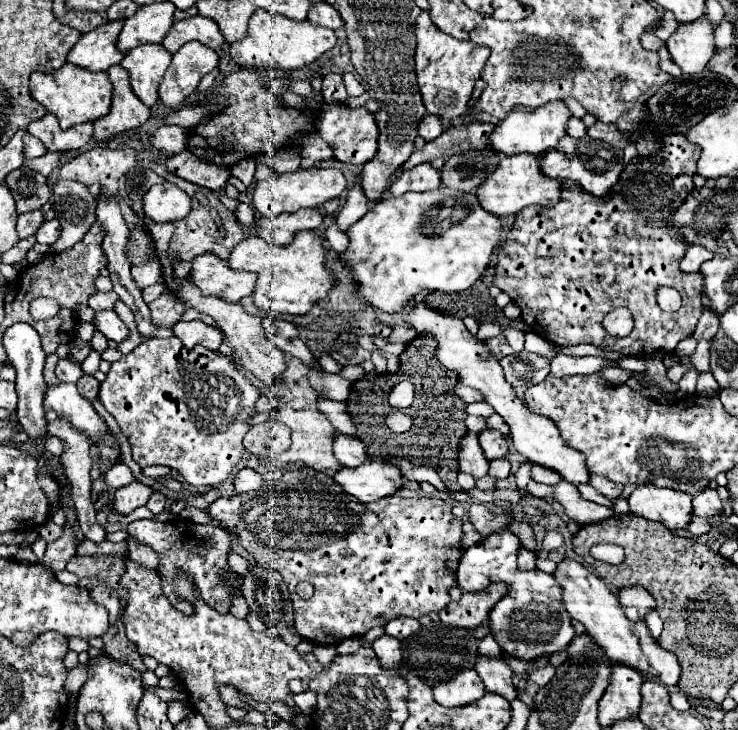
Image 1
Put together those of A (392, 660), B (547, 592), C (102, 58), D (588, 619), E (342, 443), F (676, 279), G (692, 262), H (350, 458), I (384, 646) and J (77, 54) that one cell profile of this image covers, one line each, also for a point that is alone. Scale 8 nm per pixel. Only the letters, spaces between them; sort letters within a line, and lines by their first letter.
A I
B
C J
D
E H
F
G

